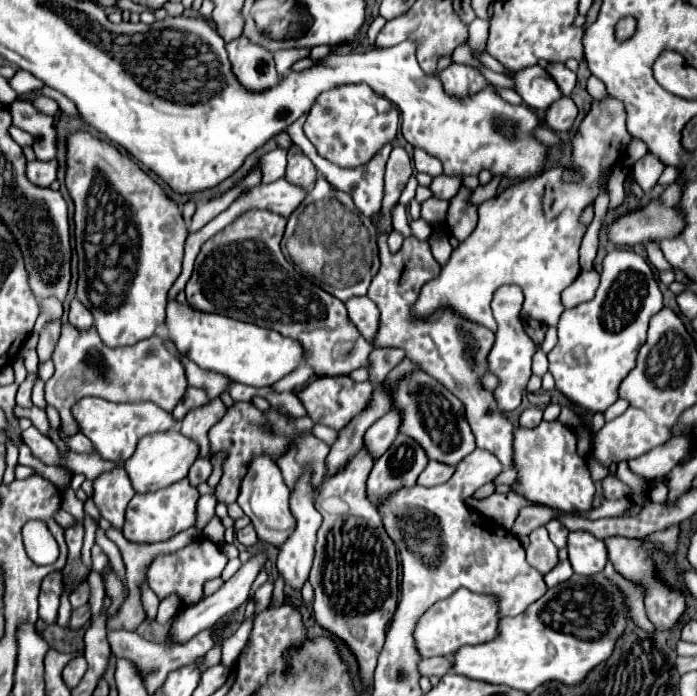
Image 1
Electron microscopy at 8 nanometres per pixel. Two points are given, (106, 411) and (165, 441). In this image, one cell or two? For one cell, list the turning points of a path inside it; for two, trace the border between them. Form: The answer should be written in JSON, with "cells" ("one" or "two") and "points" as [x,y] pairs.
{"cells":"two","points":[[122,464],[127,462],[128,458],[134,454],[139,441],[144,439],[144,436],[178,428]]}

